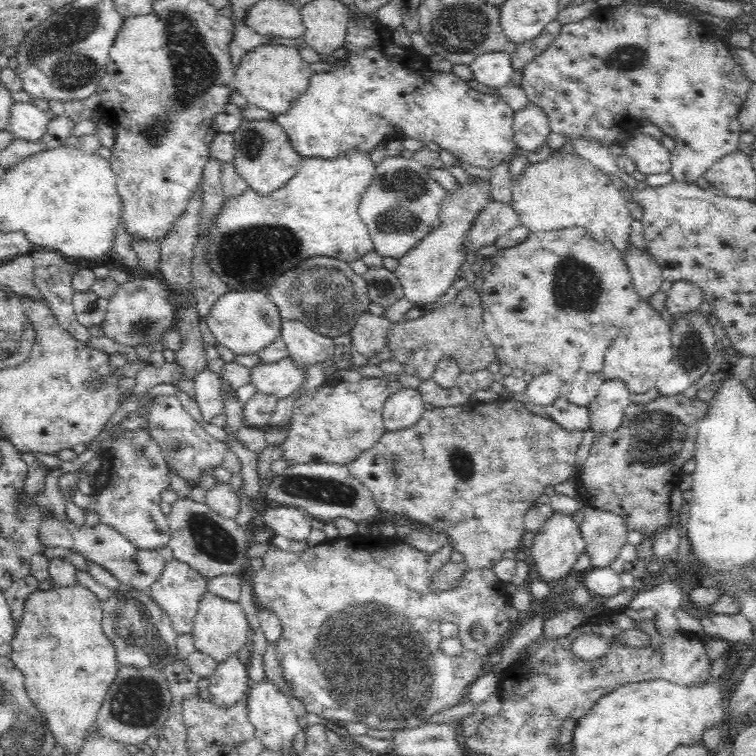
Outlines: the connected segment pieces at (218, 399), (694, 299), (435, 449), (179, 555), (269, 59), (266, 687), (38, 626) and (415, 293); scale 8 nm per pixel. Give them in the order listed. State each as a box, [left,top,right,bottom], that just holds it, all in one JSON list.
[[193,368,225,425],[665,280,703,319],[347,397,583,595],[167,498,249,579],[235,42,313,116],[245,680,300,752],[11,585,119,755],[395,179,491,307]]

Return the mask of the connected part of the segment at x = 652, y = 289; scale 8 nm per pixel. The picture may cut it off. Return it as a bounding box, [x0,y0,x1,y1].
[625,243,665,303]

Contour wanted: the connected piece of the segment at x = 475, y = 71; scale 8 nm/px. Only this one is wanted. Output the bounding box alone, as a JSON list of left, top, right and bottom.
[469,51,514,89]

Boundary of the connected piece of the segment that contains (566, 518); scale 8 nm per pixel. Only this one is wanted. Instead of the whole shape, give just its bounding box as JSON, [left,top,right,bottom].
[530,512,585,584]

